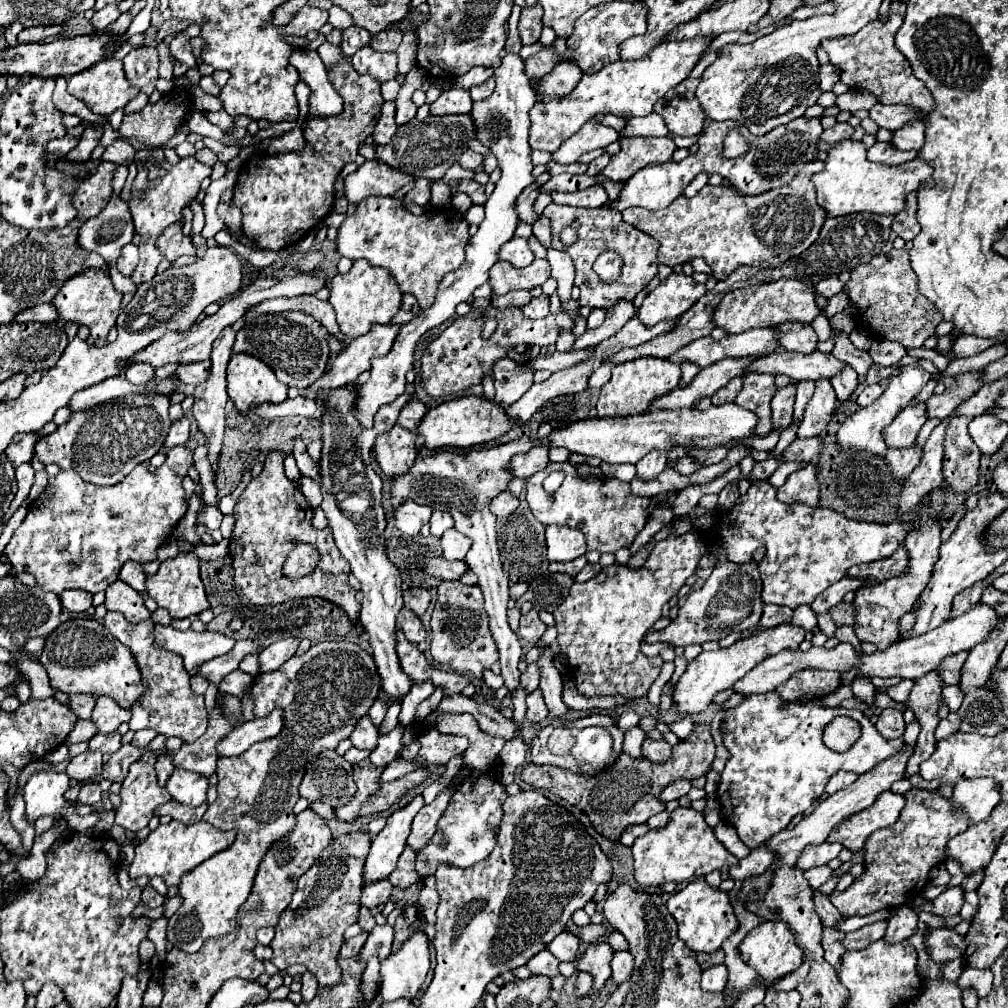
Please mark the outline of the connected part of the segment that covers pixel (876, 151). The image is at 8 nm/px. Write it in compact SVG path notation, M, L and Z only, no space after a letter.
M874 143L868 149L868 159L876 161L876 163L884 163L884 165L902 165L906 161L912 161L914 157L918 157L916 151L896 151L896 147L892 147L892 143Z

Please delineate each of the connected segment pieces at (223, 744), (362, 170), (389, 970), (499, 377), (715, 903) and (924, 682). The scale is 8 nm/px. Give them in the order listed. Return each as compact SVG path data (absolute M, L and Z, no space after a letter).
M274 709L264 719L246 721L240 727L232 729L224 739L220 739L220 743L218 743L218 755L224 755L224 757L240 755L248 747L252 747L254 743L278 735L280 729L282 729L282 711Z
M376 159L362 163L354 173L344 179L346 199L348 203L358 205L362 199L370 195L394 195L404 185L414 179L406 173L400 173Z
M414 933L398 953L392 953L382 961L378 999L414 1001L426 979L428 969L428 937L424 933Z
M498 359L494 365L494 385L496 385L496 401L510 405L518 401L532 385L534 371L522 367L514 359Z
M704 879L692 881L682 891L674 893L668 899L666 907L668 907L668 911L674 915L674 919L678 923L678 937L692 951L704 951L704 953L718 951L720 945L724 943L724 939L728 939L738 927L738 921L736 921L736 915L734 915L734 907L730 905L728 893L710 887Z
M938 671L924 675L922 679L916 681L916 685L912 687L912 693L906 701L906 705L916 713L916 719L920 723L920 735L914 747L912 757L908 759L906 765L906 777L918 773L918 767L924 759L928 759L932 755L932 751L936 749L934 743L934 731L938 727L938 709L942 705L942 677Z

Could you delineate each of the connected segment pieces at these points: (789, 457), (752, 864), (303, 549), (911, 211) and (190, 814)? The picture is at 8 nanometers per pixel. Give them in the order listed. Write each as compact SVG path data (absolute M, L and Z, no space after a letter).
M820 435L808 439L794 439L792 445L782 453L786 461L818 461L824 441Z
M756 847L750 851L748 857L740 859L740 863L736 867L730 867L728 869L728 877L730 879L746 879L746 877L752 877L752 875L762 875L774 861L774 855L768 847Z
M298 543L290 551L290 555L288 555L282 571L284 571L284 575L288 579L290 577L292 579L300 579L300 577L308 575L310 571L314 571L316 561L320 561L320 551L316 551L316 547L308 545L308 543Z
M908 195L908 205L904 211L900 211L896 217L894 217L894 223L892 223L892 231L902 237L902 239L908 239L912 241L918 231L920 231L920 223L916 221L916 207L918 207L918 201L916 201L916 195Z
M168 801L164 805L160 805L154 815L162 817L162 815L170 815L172 819L184 823L184 825L192 825L192 823L198 823L202 821L202 815L204 815L204 805L202 807L188 807L188 805L182 805L178 801Z

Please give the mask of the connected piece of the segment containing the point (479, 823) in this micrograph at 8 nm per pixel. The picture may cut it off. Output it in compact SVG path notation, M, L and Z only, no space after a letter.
M468 713L440 715L440 719L436 719L436 729L454 735L464 735L468 737L470 745L464 751L462 769L460 769L464 771L466 777L460 781L460 787L456 787L444 815L438 821L436 833L432 835L428 845L424 845L424 849L420 849L416 855L416 871L420 877L434 875L440 863L448 863L456 867L474 867L476 863L484 861L496 845L496 827L500 825L500 819L504 815L502 805L508 797L504 785L498 781L498 763L496 763L498 753L506 743L504 739L484 733L478 727L476 719Z

